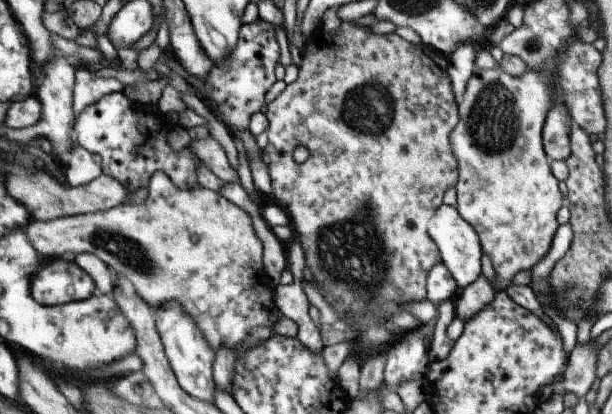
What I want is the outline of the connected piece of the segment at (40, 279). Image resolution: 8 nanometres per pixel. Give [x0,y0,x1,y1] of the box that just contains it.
[30,258,95,306]

